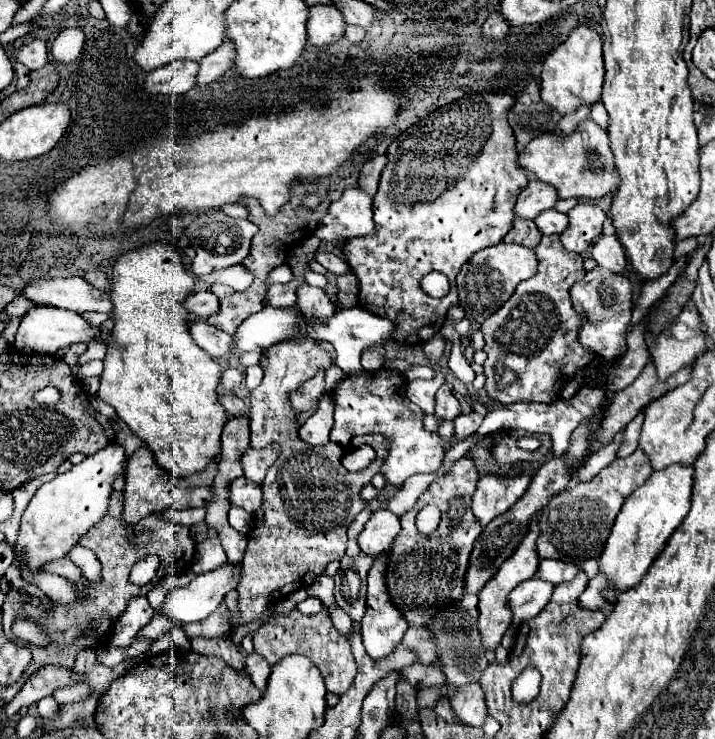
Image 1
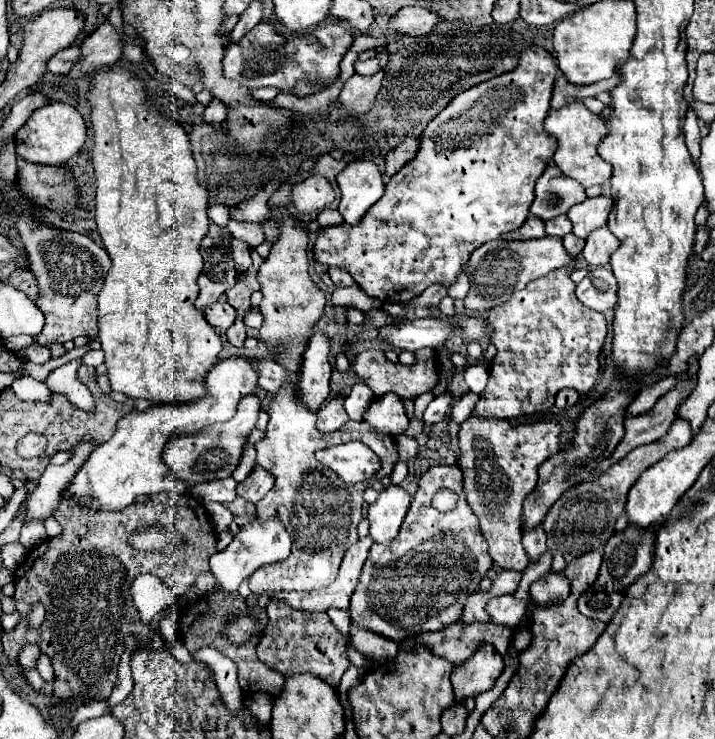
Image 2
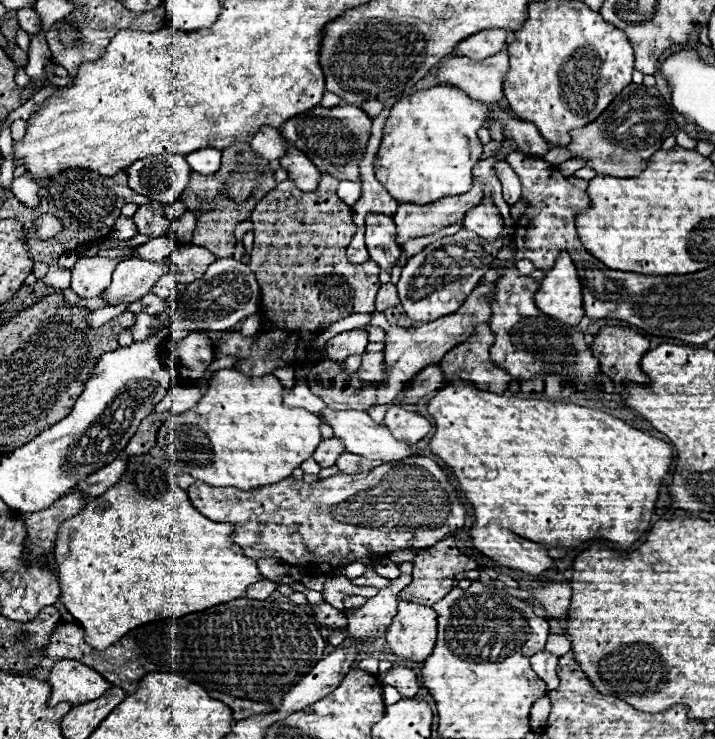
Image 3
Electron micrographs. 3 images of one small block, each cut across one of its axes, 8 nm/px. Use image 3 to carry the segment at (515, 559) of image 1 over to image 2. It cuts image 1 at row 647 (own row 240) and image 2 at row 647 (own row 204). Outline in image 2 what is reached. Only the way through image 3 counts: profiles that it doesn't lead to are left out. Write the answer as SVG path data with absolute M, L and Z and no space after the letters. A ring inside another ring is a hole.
M482 644L466 662L452 668L452 686L456 700L478 696L490 690L496 678L504 670L504 658L496 652L492 644Z

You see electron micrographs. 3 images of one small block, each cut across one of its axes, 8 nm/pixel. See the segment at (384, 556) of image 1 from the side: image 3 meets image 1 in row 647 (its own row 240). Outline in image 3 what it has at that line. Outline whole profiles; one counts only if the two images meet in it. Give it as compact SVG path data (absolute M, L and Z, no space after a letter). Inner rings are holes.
M370 214L366 218L364 242L368 254L382 270L390 270L398 262L400 246L396 242L396 224L390 216Z

